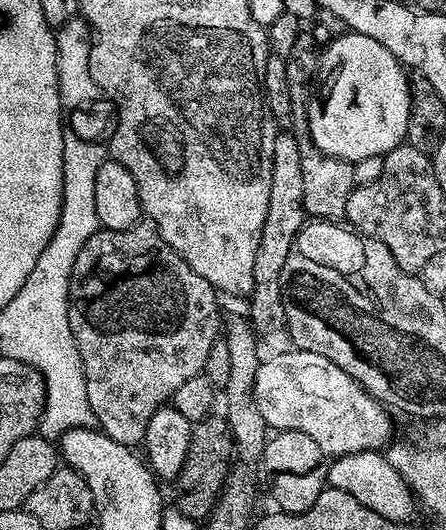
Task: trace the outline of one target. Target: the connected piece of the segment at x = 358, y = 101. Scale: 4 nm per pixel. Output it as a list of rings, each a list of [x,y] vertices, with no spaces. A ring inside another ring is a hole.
[[[346,33],[334,36],[322,48],[317,90],[307,105],[307,124],[311,140],[323,153],[353,164],[365,157],[388,155],[406,140],[410,112],[408,72],[381,41]]]

